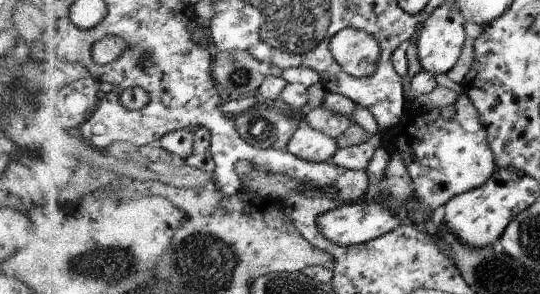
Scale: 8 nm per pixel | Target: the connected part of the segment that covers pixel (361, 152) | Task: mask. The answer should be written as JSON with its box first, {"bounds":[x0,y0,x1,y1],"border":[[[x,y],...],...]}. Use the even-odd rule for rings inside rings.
{"bounds":[330,132,382,171],"border":[[[378,132],[366,140],[364,144],[360,144],[360,146],[339,148],[330,162],[340,166],[340,168],[346,168],[346,170],[366,171],[374,152],[380,147],[382,147],[382,137]]]}

